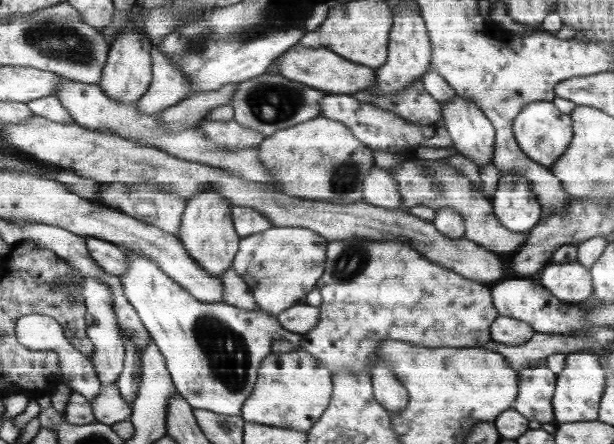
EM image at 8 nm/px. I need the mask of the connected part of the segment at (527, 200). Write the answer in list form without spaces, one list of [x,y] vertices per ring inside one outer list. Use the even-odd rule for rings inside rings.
[[[511,173],[503,175],[491,198],[494,215],[509,230],[526,233],[543,218],[543,207],[528,178]]]

